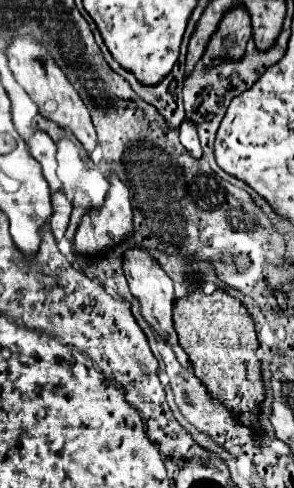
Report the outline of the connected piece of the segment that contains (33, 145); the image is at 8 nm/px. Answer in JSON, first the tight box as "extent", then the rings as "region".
{"extent":[28,129,62,191],"region":[[[34,129],[30,139],[28,139],[28,149],[32,153],[32,157],[42,165],[42,171],[44,171],[44,177],[50,185],[50,191],[58,191],[62,187],[58,175],[56,175],[56,143],[50,139],[48,133],[40,131],[40,129]]]}

